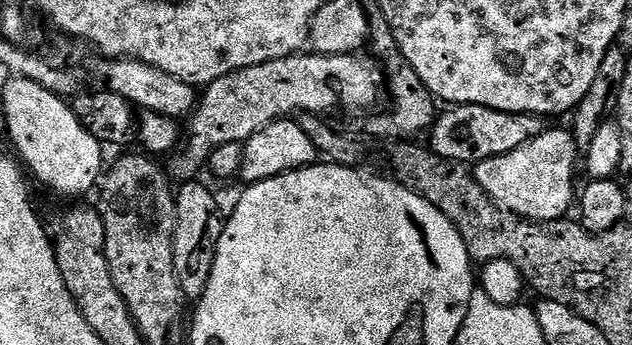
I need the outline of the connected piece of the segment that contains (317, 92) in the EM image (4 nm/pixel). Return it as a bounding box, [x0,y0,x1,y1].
[168,51,384,182]

